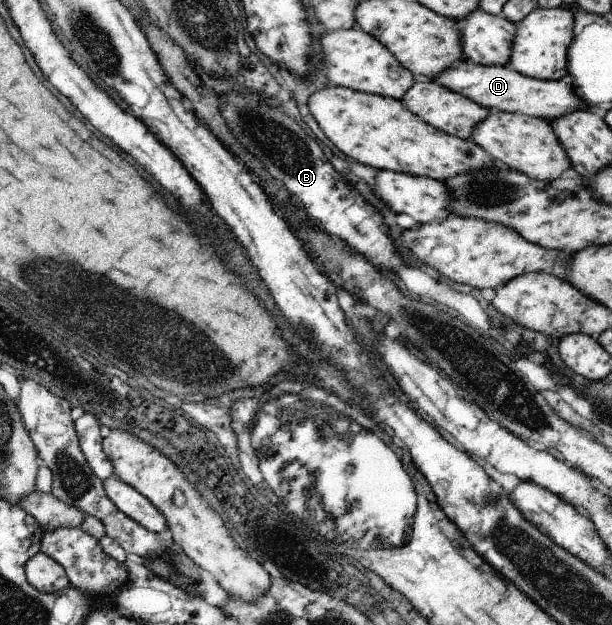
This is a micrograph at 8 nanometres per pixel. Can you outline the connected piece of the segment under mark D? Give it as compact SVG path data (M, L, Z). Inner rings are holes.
M464 59L456 62L450 69L436 75L434 80L440 87L466 95L474 103L488 108L490 111L503 111L524 114L538 119L553 122L566 113L574 113L582 108L581 97L575 93L568 79L541 80L526 75L520 75L509 66L483 66L472 60Z

